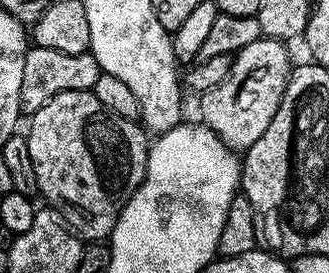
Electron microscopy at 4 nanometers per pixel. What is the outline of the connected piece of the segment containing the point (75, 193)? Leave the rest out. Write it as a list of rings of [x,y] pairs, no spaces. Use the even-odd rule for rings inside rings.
[[[89,90],[61,92],[57,96],[53,96],[53,100],[49,100],[49,104],[45,104],[38,112],[30,115],[29,122],[31,122],[31,131],[27,130],[25,135],[29,150],[29,160],[32,162],[33,172],[36,174],[38,193],[42,196],[44,194],[44,196],[51,201],[48,203],[50,203],[54,209],[65,215],[66,221],[70,223],[73,227],[74,233],[78,234],[80,239],[86,240],[91,244],[98,243],[100,240],[110,239],[113,228],[117,224],[117,220],[121,216],[125,204],[131,198],[131,194],[137,192],[137,188],[143,182],[143,175],[147,173],[149,138],[145,133],[144,127],[140,125],[139,122],[130,122],[121,116],[117,116],[113,112],[109,112],[105,108],[105,104],[101,104],[101,100],[97,100],[95,93]]]

